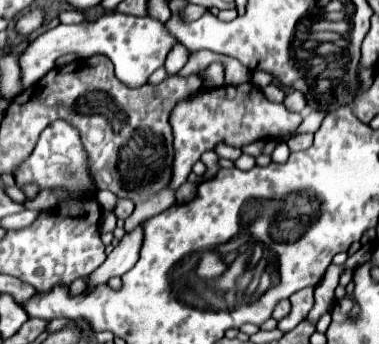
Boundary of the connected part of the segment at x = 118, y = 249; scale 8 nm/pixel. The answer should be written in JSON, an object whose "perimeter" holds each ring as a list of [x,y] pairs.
{"perimeter":[[[138,225],[132,233],[126,233],[124,239],[106,257],[106,261],[94,273],[90,273],[86,277],[86,289],[96,289],[100,285],[108,285],[108,279],[122,277],[126,271],[130,271],[138,261],[140,239],[142,239],[142,229]]]}

